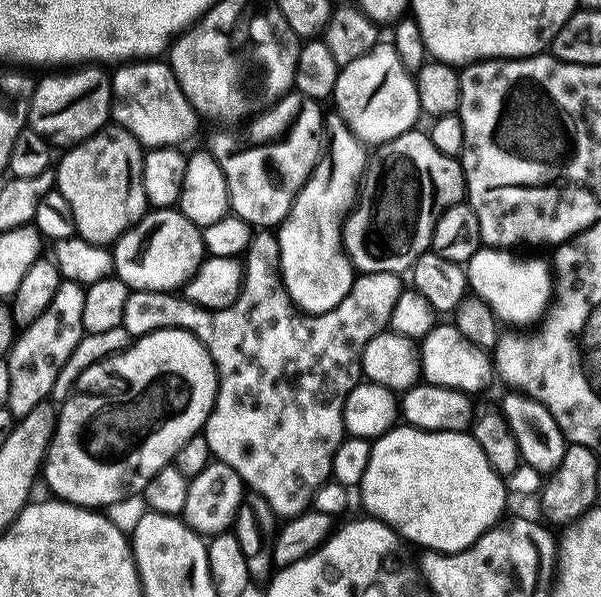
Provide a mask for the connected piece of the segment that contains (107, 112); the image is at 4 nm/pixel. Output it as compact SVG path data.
M86 65L69 70L68 75L52 75L44 78L34 91L31 90L27 126L36 134L42 135L50 145L60 149L71 148L105 128L111 116L112 83L111 76L101 69L103 68L98 65Z

